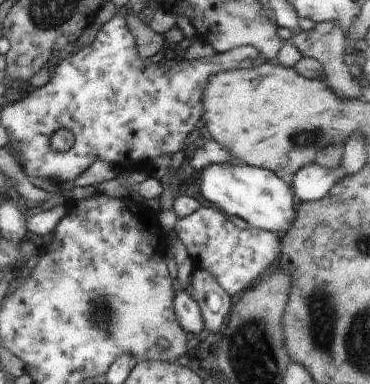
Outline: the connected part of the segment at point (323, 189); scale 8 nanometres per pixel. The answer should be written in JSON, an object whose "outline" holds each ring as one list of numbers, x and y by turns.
{"outline":[[311,162,293,174,291,185,303,202,317,201,329,194,330,189,345,176,346,171,340,165,328,168]]}

